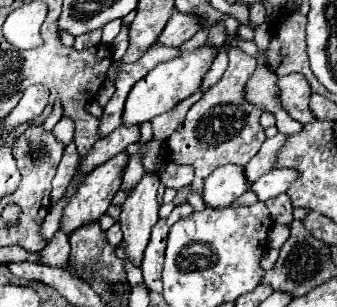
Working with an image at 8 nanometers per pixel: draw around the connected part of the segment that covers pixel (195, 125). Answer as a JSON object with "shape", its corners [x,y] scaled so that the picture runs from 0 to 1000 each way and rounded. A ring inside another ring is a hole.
{"shape":[[[715,156],[680,163],[680,221],[662,254],[626,280],[596,326],[585,326],[555,365],[543,404],[496,450],[501,521],[531,534],[567,534],[579,547],[579,586],[561,606],[525,619],[513,664],[555,658],[561,632],[602,632],[608,580],[662,534],[733,534],[786,463],[786,423],[769,404],[769,378],[780,371],[780,345],[745,339],[727,326],[727,280],[763,221],[763,195],[727,176]]]}

